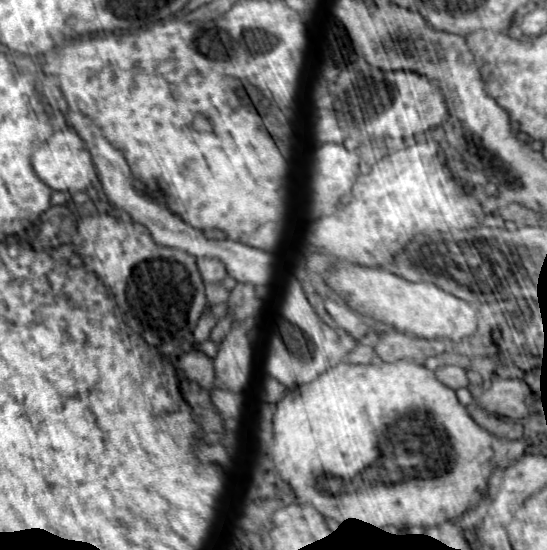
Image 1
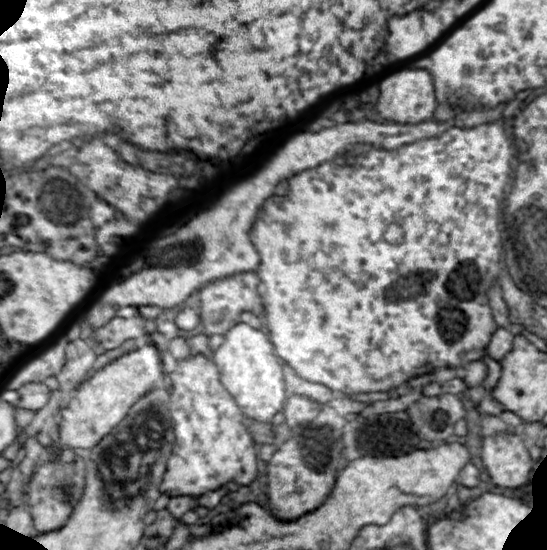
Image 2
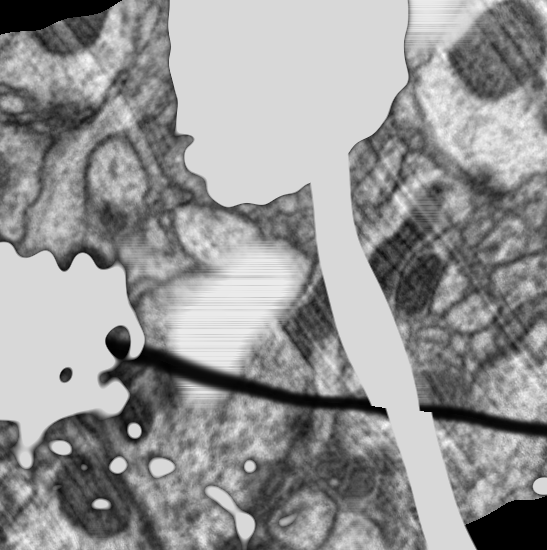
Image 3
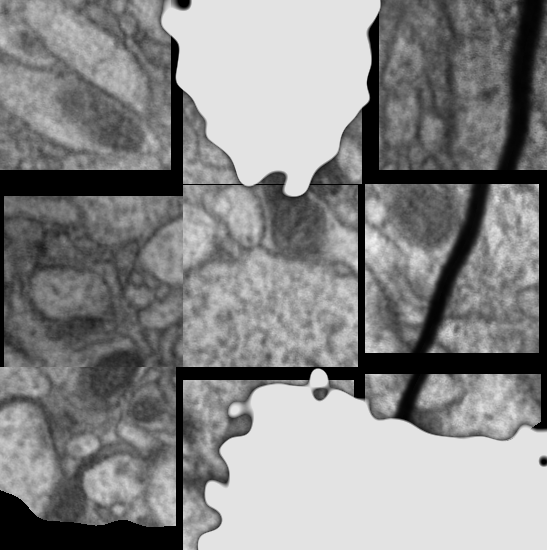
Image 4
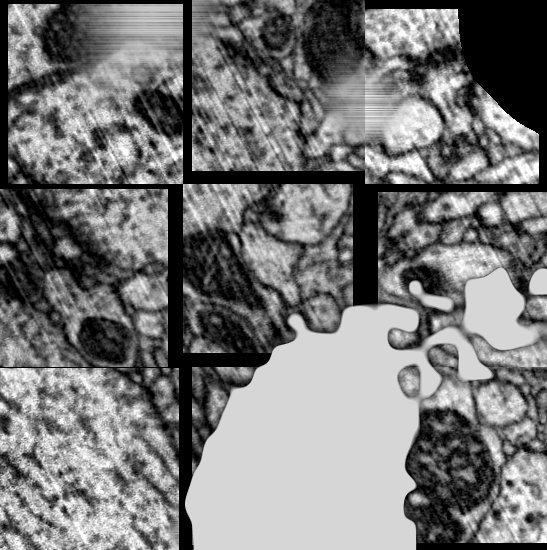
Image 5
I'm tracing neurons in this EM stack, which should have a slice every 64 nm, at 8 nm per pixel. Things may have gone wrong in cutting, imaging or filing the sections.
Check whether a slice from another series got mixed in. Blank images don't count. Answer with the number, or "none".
none

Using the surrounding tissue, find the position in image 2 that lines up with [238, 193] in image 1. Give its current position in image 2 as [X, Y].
[320, 225]

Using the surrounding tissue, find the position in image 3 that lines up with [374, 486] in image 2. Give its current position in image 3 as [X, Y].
[56, 231]

